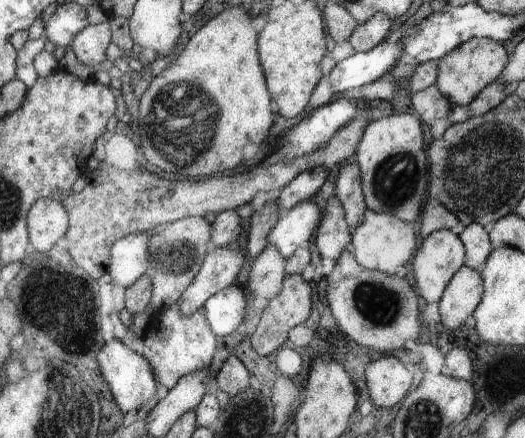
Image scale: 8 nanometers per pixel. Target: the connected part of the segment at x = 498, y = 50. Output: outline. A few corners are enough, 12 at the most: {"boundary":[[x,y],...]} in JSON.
{"boundary":[[470,38],[438,62],[418,66],[410,92],[438,84],[468,106],[502,76],[498,42]]}

